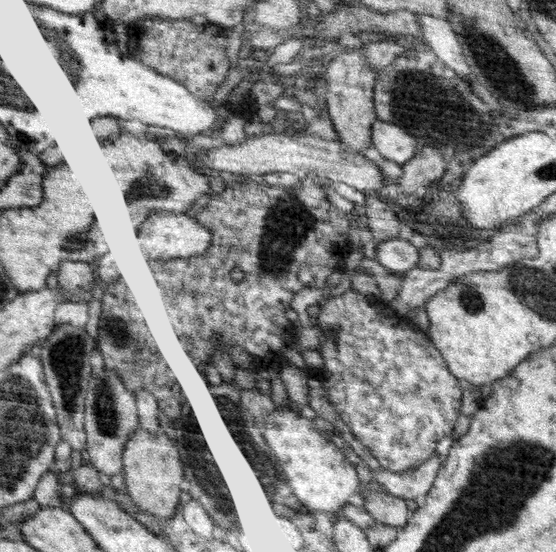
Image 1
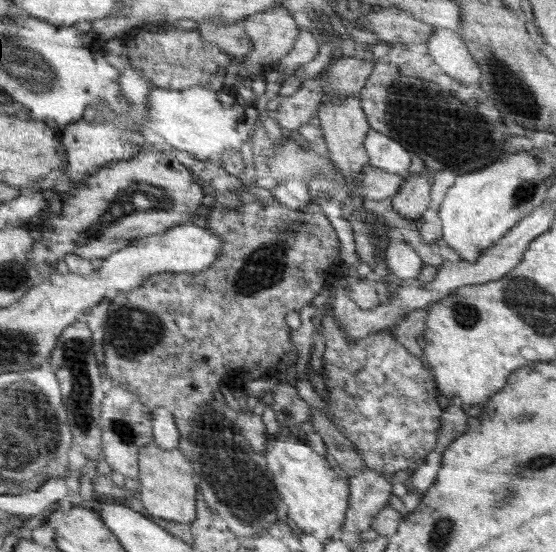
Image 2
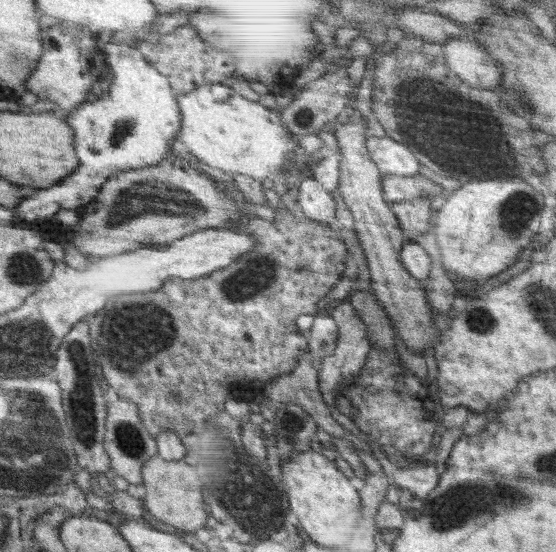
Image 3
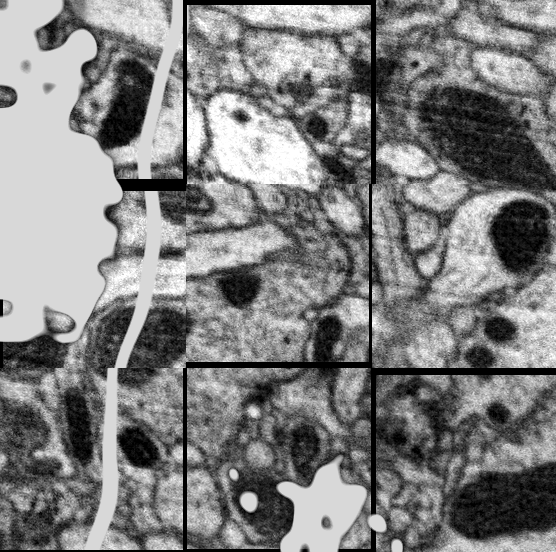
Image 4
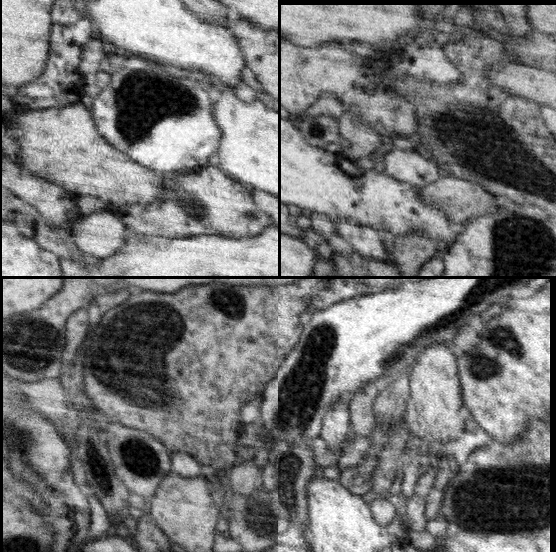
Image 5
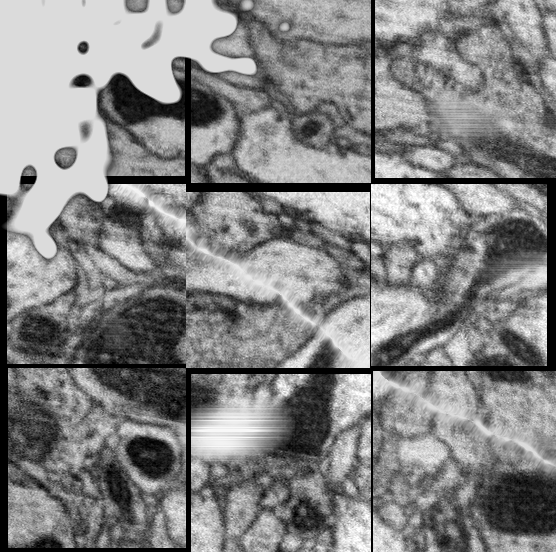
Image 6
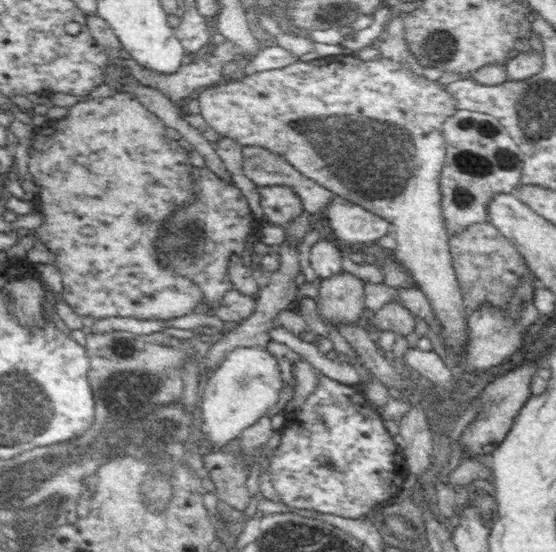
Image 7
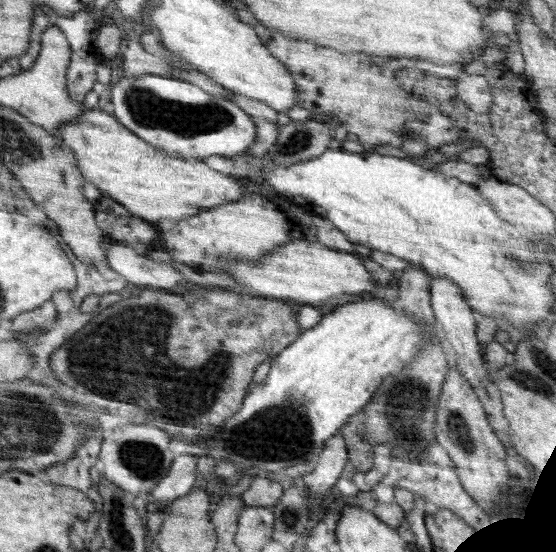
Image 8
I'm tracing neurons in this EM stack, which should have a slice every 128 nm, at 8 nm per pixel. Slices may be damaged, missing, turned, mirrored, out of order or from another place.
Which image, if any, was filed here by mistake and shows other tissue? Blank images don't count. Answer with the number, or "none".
7

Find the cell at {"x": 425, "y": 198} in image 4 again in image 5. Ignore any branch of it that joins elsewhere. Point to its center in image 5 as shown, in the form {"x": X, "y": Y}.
{"x": 459, "y": 199}

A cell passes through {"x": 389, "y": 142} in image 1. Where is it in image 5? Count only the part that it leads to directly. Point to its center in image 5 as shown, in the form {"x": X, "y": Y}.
{"x": 413, "y": 169}

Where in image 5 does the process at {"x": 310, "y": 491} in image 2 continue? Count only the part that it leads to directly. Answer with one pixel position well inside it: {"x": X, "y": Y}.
{"x": 345, "y": 536}

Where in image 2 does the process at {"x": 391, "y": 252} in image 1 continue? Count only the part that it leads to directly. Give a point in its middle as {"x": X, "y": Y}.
{"x": 400, "y": 259}

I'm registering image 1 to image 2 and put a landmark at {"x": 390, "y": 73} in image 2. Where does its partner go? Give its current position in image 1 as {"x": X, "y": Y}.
{"x": 403, "y": 66}

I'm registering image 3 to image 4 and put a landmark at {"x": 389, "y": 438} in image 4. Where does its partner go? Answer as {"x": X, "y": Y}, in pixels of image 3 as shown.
{"x": 379, "y": 430}

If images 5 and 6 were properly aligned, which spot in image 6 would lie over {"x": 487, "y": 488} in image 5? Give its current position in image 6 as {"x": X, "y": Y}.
{"x": 499, "y": 490}

